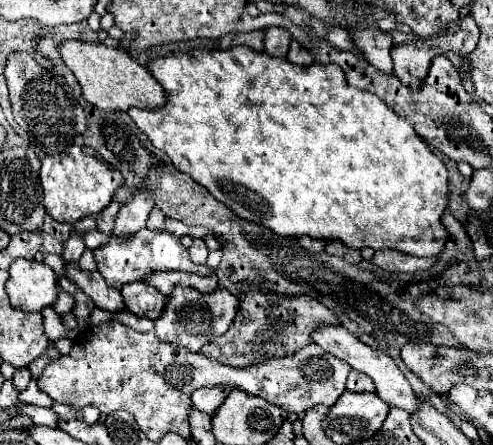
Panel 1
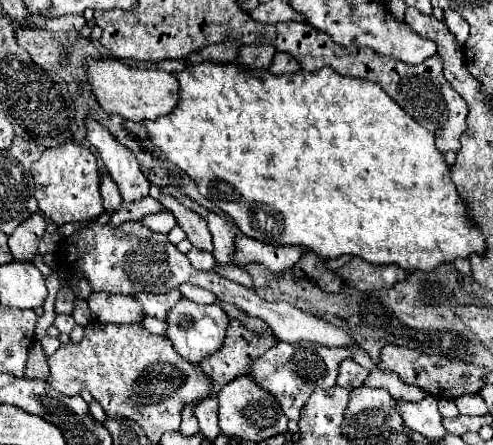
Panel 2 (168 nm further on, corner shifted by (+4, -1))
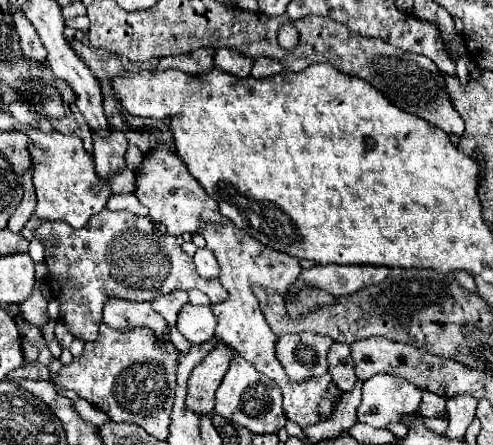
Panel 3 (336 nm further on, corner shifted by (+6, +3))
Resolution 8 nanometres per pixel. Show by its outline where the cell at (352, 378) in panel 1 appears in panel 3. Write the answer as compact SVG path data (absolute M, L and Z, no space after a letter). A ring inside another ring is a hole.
M336 342L328 350L328 372L342 392L348 392L354 388L356 376L354 376L354 366L350 360L350 346L348 344Z

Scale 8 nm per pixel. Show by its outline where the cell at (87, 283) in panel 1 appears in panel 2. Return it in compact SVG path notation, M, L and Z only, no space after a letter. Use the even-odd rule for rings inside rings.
M92 292L88 296L90 312L100 322L130 324L142 320L142 308L132 296L116 296L108 292Z

